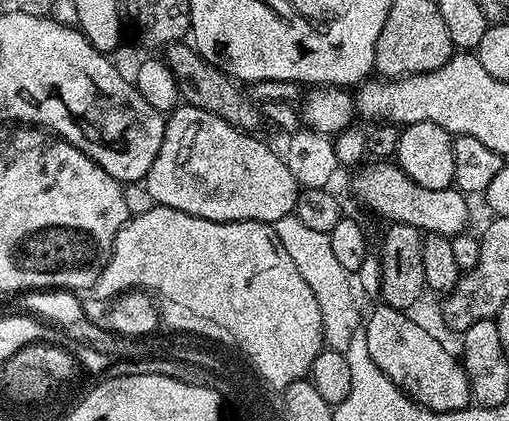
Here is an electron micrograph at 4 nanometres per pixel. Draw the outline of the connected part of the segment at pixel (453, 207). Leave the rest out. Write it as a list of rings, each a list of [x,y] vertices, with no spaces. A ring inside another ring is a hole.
[[[369,162],[366,168],[361,168],[353,176],[353,192],[374,212],[382,216],[385,222],[400,222],[407,226],[415,226],[422,233],[448,236],[450,238],[466,231],[465,223],[469,220],[469,204],[466,193],[457,191],[456,187],[443,190],[427,190],[427,186],[419,186],[419,182],[411,182],[407,174],[395,162]]]

